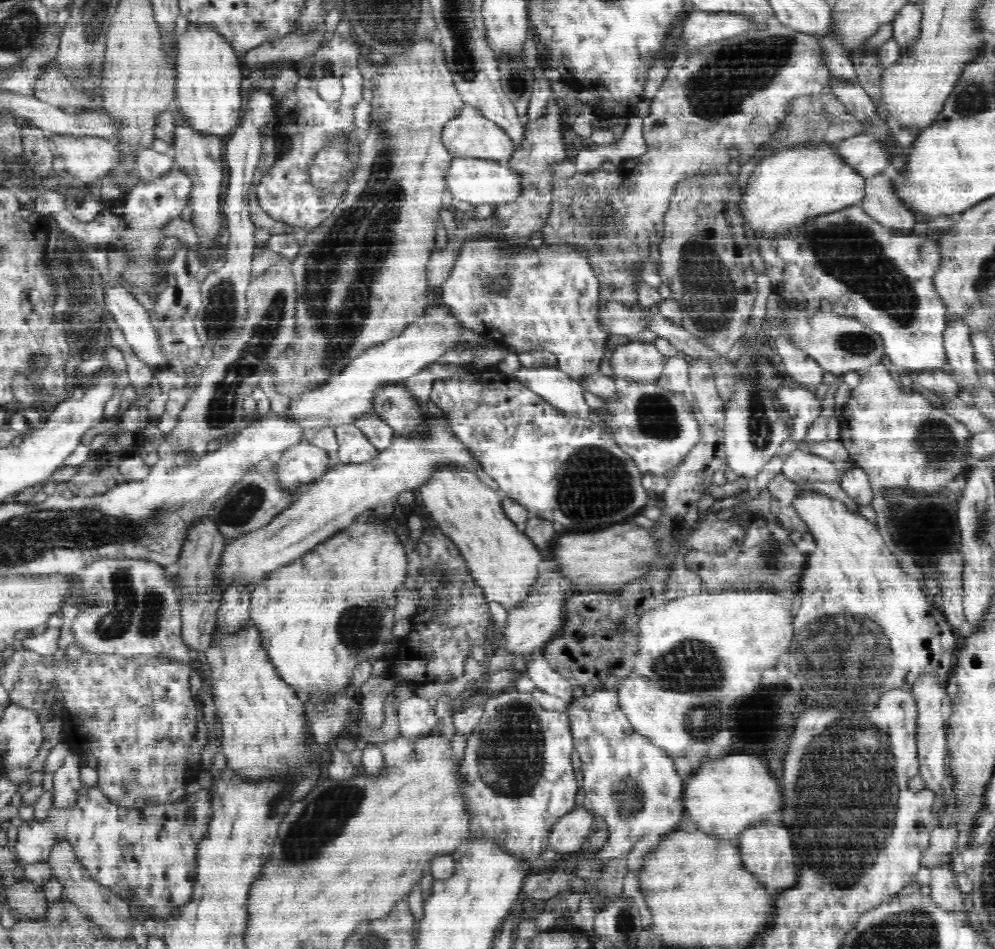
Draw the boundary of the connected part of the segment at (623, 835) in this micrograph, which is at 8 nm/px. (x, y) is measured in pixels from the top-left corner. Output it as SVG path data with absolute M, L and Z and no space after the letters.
M596 688L588 696L584 693L573 697L567 705L564 713L568 715L573 745L581 760L586 802L591 803L591 812L607 824L607 842L596 855L601 864L608 863L610 859L625 858L642 836L656 839L678 830L678 824L687 816L685 779L676 773L674 758L666 750L634 730L627 714L621 709L618 688Z

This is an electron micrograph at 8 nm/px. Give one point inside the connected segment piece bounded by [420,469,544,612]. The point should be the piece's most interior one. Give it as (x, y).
(504, 561)

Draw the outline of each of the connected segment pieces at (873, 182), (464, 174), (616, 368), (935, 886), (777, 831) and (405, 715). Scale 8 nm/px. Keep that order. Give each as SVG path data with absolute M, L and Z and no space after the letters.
M889 169L864 180L865 194L860 205L874 220L902 232L911 232L915 213L898 191L896 176Z
M452 156L446 166L445 191L452 194L455 202L475 206L494 202L508 202L519 193L519 177L510 169L508 161L474 158L473 156Z
M628 341L609 354L613 376L619 382L649 383L663 374L668 356L658 350L655 342Z
M942 863L931 870L931 898L944 913L968 914L971 910L967 897L958 889L951 863Z
M752 826L746 829L739 840L742 850L744 866L753 872L762 884L768 888L770 894L778 894L784 888L796 886L796 880L800 878L800 868L796 864L796 850L794 850L794 839L790 829L784 826Z
M414 694L397 707L400 736L417 739L428 736L440 722L440 717L426 699Z

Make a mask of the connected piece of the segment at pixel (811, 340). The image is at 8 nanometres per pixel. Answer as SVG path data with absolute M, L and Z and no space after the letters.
M798 308L792 310L792 332L794 343L802 348L809 356L823 368L825 372L832 372L842 376L850 370L862 370L883 362L886 357L882 335L870 329L855 316L840 314L804 312Z

